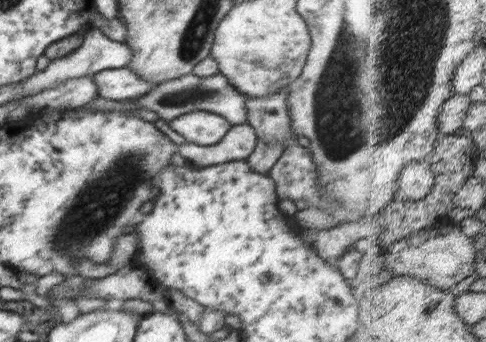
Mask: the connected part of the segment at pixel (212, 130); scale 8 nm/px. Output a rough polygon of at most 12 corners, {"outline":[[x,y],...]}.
{"outline":[[194,111],[171,119],[187,142],[211,146],[232,124]]}

